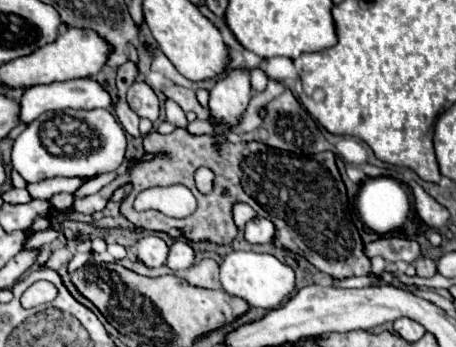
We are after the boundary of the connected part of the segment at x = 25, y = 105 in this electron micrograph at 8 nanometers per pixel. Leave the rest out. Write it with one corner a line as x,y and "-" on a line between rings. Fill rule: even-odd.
70,79
50,85
30,87
20,97
22,121
30,123
46,111
62,109
110,109
112,95
106,87
92,79

